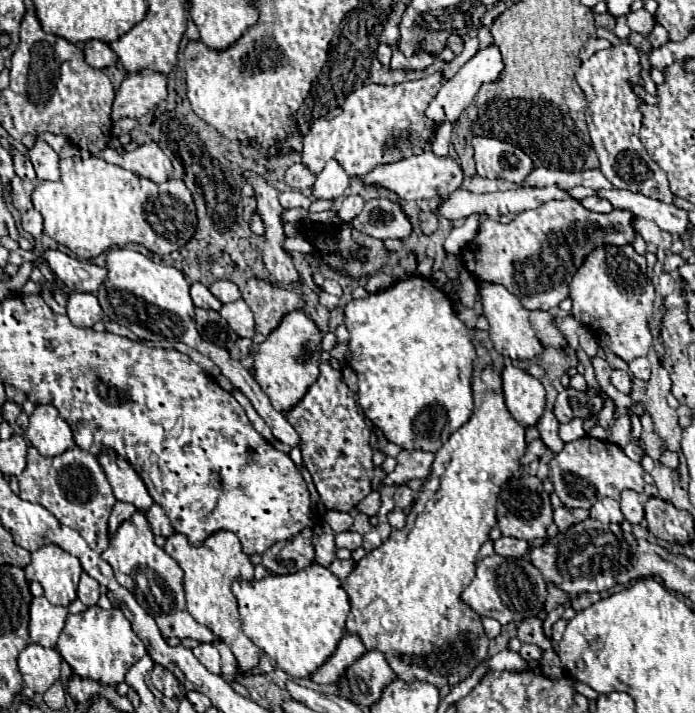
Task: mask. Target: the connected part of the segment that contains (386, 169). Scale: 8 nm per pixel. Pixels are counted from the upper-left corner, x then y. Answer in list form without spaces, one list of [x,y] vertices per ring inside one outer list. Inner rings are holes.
[[[427,150],[419,156],[405,158],[405,160],[395,162],[395,164],[379,166],[377,170],[369,172],[363,180],[367,184],[377,184],[377,186],[383,186],[383,188],[395,192],[403,200],[423,200],[423,198],[437,198],[437,196],[445,198],[445,196],[449,196],[453,190],[457,190],[461,186],[463,178],[465,176],[463,176],[461,164],[455,158],[437,156],[431,150]]]

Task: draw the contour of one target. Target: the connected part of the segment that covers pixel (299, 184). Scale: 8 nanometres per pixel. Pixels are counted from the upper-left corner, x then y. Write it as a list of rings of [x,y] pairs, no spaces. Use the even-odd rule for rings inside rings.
[[[295,164],[295,166],[287,168],[287,172],[285,172],[285,184],[289,184],[295,190],[311,188],[315,184],[315,176],[311,174],[311,170],[305,164]]]

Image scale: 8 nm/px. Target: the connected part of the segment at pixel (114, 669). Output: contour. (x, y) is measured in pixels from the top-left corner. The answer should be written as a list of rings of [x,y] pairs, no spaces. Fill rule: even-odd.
[[[91,606],[81,614],[69,614],[65,620],[65,628],[61,630],[57,642],[59,654],[69,662],[73,674],[87,676],[93,680],[101,680],[103,684],[117,686],[123,682],[127,670],[147,654],[139,636],[131,630],[129,620],[123,616],[119,608],[103,610],[99,606]]]

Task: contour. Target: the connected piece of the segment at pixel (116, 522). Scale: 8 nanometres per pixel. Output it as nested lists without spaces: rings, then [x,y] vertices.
[[[115,502],[113,510],[111,510],[111,516],[109,516],[109,534],[115,534],[115,530],[121,526],[121,522],[125,522],[133,512],[135,512],[133,504]]]

